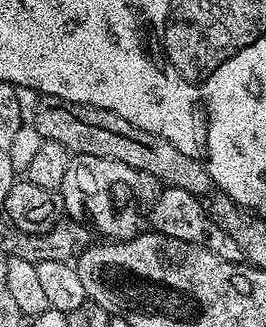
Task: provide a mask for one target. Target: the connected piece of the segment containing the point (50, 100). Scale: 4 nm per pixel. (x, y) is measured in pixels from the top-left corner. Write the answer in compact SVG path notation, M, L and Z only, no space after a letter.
M44 96L38 102L40 104L35 108L33 123L43 141L61 142L61 146L65 146L67 151L75 156L125 162L125 166L129 166L132 173L153 174L153 178L160 180L166 187L189 190L189 194L200 198L212 195L213 185L209 170L205 170L205 166L197 158L181 154L181 150L177 150L173 142L165 142L165 138L149 134L149 130L141 130L133 126L133 122L125 122L125 118L104 108L94 108L88 104L78 104L52 96Z

